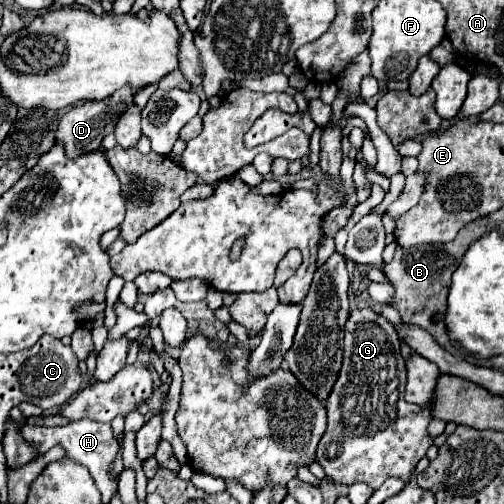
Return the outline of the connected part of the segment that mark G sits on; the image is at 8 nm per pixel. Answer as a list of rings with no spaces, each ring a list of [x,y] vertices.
[[[372,308],[352,310],[344,326],[344,332],[346,336],[344,336],[342,370],[338,372],[338,382],[334,382],[330,398],[326,398],[328,428],[322,440],[318,442],[316,462],[324,468],[326,476],[332,482],[344,486],[364,482],[376,490],[388,478],[400,478],[408,484],[412,470],[426,456],[428,448],[434,444],[434,440],[426,432],[426,426],[432,420],[432,412],[422,406],[408,404],[404,400],[406,360],[400,356],[398,334],[384,316],[374,312]]]

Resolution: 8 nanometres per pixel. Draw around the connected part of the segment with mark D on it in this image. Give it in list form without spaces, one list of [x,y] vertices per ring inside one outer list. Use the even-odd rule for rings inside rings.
[[[124,86],[124,88],[116,90],[116,94],[112,94],[110,98],[104,98],[102,102],[84,102],[80,106],[74,106],[70,112],[66,112],[56,130],[56,142],[62,142],[66,146],[66,156],[76,158],[78,154],[100,148],[102,138],[106,134],[114,132],[120,114],[126,112],[126,108],[130,108],[134,104],[134,94],[136,92],[130,90],[130,86]]]

